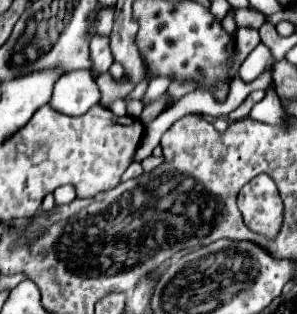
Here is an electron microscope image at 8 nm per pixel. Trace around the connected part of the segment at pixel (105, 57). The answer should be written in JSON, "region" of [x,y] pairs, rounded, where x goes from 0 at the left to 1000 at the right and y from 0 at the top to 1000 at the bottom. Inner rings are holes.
{"region":[[[310,118],[303,131],[303,194],[310,194],[310,239],[357,232],[377,207],[377,169],[364,150],[364,118]]]}

